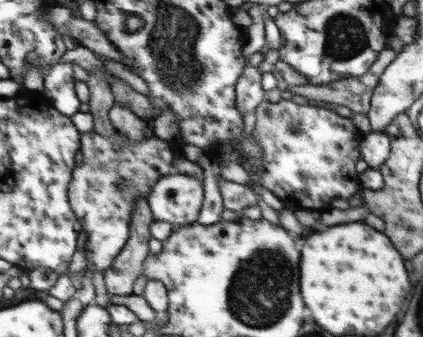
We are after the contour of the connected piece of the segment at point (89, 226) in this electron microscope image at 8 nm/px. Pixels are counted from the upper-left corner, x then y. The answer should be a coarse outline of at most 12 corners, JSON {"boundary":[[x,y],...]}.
{"boundary":[[154,132],[82,136],[69,202],[79,273],[114,265],[135,202],[175,170]]}

